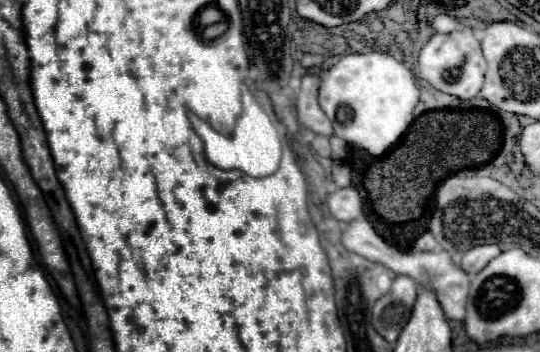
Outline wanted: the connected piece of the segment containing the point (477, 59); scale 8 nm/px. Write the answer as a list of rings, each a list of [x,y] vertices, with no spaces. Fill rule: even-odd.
[[[463,29],[447,35],[437,33],[427,41],[427,45],[421,49],[419,55],[419,77],[429,85],[433,85],[437,91],[443,91],[463,101],[473,99],[481,91],[485,69],[487,63],[483,59],[479,41],[473,37],[471,29]]]

